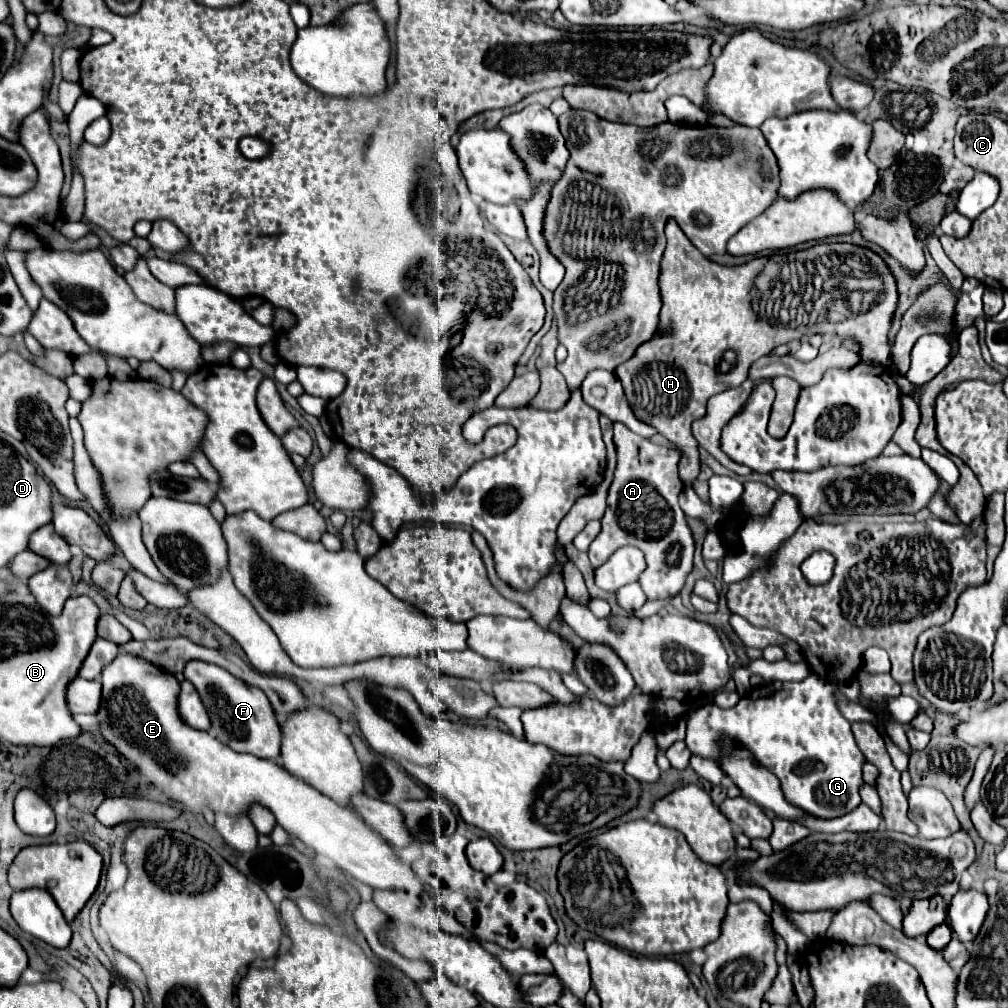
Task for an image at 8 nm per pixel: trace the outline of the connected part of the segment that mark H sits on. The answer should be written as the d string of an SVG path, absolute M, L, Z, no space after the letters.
M668 222L666 226L666 250L660 262L660 278L658 278L658 286L660 286L660 296L662 296L662 310L660 310L660 322L658 322L658 332L642 346L638 346L636 354L620 364L620 368L616 368L616 376L620 378L622 386L624 386L624 394L630 402L632 412L636 414L636 418L640 422L646 422L648 426L652 426L658 434L662 434L664 438L668 438L674 448L680 452L680 480L684 482L684 486L688 486L700 472L700 460L698 460L698 444L690 432L690 424L704 416L706 412L706 402L718 394L724 392L732 386L742 384L748 378L748 370L750 366L762 358L768 356L774 348L788 344L792 340L800 340L804 334L834 334L838 338L854 338L858 342L860 348L860 358L862 362L868 364L882 364L888 366L890 360L890 348L886 344L886 334L892 322L892 314L896 310L896 302L898 302L898 294L896 294L896 284L894 278L890 274L890 270L886 268L886 264L880 260L880 256L876 256L874 252L866 250L866 248L858 248L852 246L852 252L856 252L856 256L860 256L860 260L864 260L864 264L868 264L868 278L876 278L876 298L872 302L872 306L868 308L868 312L864 314L840 314L836 318L826 318L822 322L812 324L810 322L810 314L804 308L804 292L800 292L800 284L796 284L796 288L768 288L768 292L764 292L764 284L768 284L768 276L764 276L764 268L768 268L768 260L762 258L754 258L750 262L746 262L744 266L720 266L710 262L706 256L702 256L696 248L692 248L692 244L688 242L688 238L684 236L684 232L680 232L680 228L676 226L676 222Z

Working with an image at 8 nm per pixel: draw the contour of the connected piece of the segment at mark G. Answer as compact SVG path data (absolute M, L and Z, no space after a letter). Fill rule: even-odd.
M810 674L802 682L768 682L764 686L756 686L744 698L740 698L740 702L734 708L722 710L716 704L706 704L696 712L692 712L686 724L688 728L684 742L692 754L714 760L720 754L719 741L722 738L727 737L736 744L744 744L752 750L754 758L780 780L780 788L784 792L786 802L822 820L844 816L860 804L858 788L862 784L860 766L864 764L864 756L854 742L850 722L838 712L834 704L836 688L838 688L836 684L828 684L824 678L816 674Z

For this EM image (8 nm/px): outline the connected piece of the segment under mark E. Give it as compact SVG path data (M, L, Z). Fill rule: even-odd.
M120 650L116 660L104 668L100 682L102 704L98 716L104 738L138 766L140 774L172 802L192 812L202 812L208 806L214 812L228 812L232 816L240 812L246 814L250 804L260 802L272 810L288 834L298 836L316 854L330 858L338 868L366 886L374 890L404 890L416 896L430 894L430 886L394 854L376 830L366 826L360 816L354 816L352 810L338 806L274 762L252 754L238 754L208 732L188 728L180 716L176 716L176 692L180 684L174 674L156 668L136 654Z

